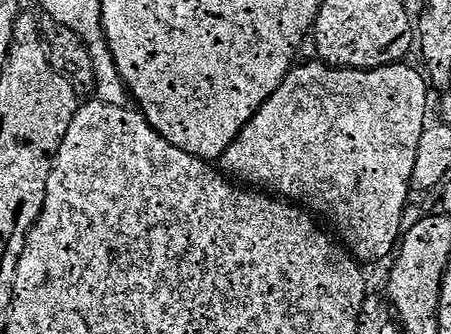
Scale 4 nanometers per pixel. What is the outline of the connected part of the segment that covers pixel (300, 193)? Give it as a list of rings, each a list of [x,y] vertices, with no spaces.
[[[324,62],[316,63],[298,63],[289,71],[287,78],[279,86],[279,90],[275,90],[275,94],[271,94],[267,98],[267,102],[254,114],[251,122],[247,122],[247,126],[238,134],[235,142],[231,142],[231,146],[227,146],[227,150],[221,155],[219,161],[220,167],[234,181],[240,182],[242,185],[260,186],[266,193],[284,198],[289,202],[299,202],[300,207],[310,213],[316,214],[318,217],[326,216],[327,219],[333,220],[334,226],[337,227],[338,233],[336,232],[336,235],[338,237],[341,235],[345,239],[343,241],[344,247],[358,261],[385,260],[389,255],[390,259],[403,236],[401,219],[405,216],[405,203],[409,200],[409,192],[411,193],[413,171],[415,170],[415,154],[419,146],[419,138],[427,135],[425,115],[429,112],[430,85],[421,72],[420,76],[415,69],[408,68],[408,63],[405,62],[389,64],[386,68],[370,68],[368,70],[363,68],[332,68],[331,65]]]

